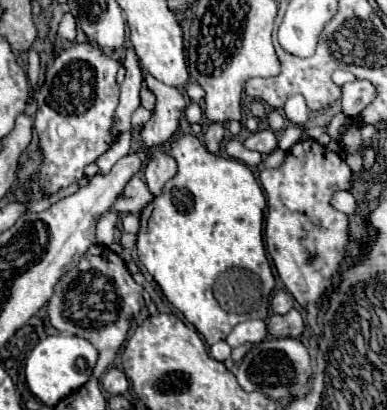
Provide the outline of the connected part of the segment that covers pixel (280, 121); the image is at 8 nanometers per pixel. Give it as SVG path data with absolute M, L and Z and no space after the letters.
M273 109L273 111L267 113L267 123L269 123L269 127L271 127L273 131L281 131L281 129L285 127L285 117L283 117L281 111Z

